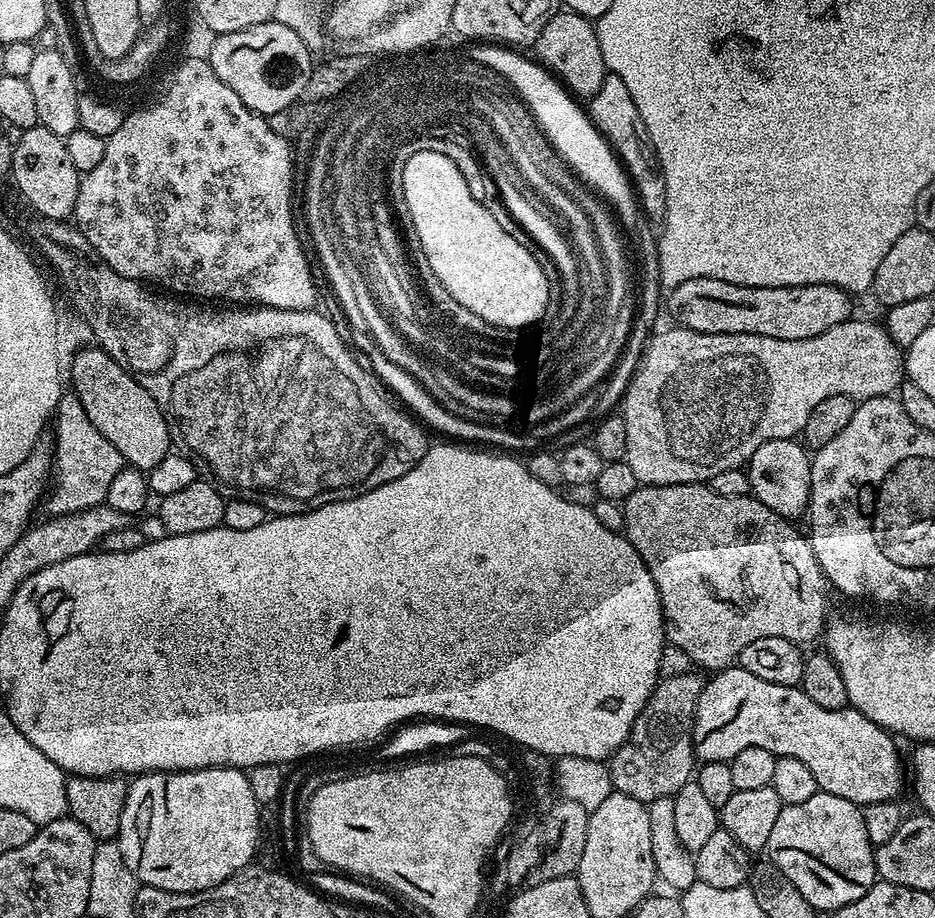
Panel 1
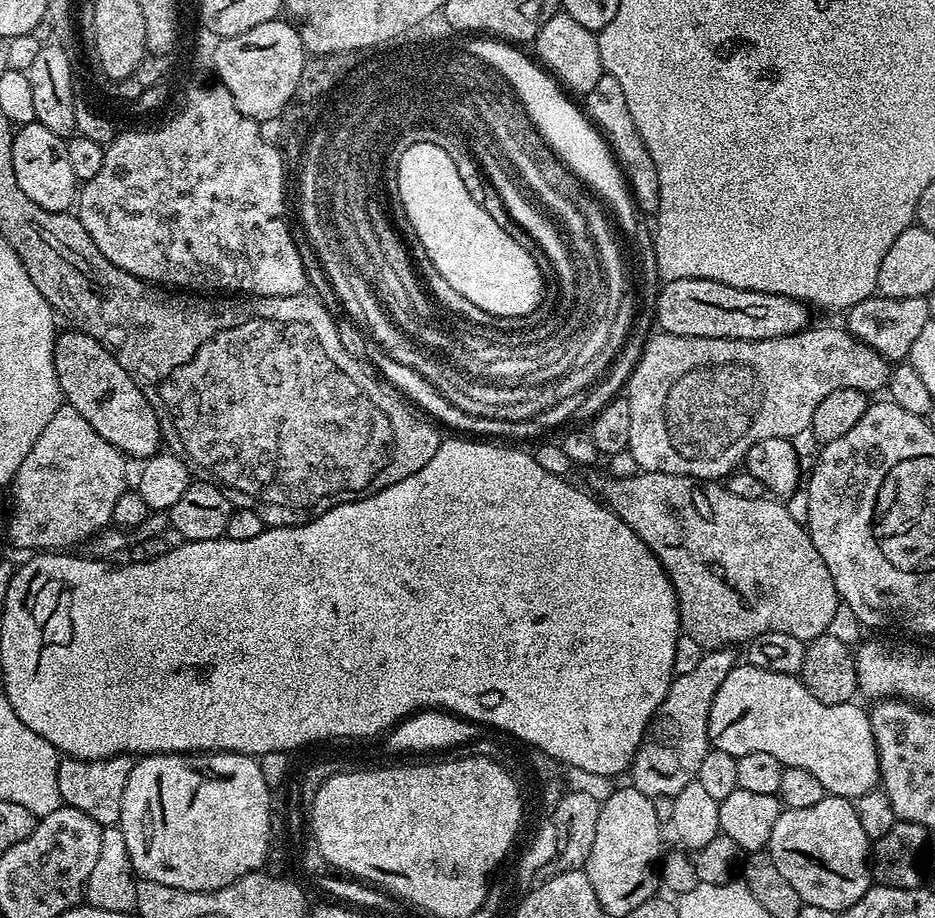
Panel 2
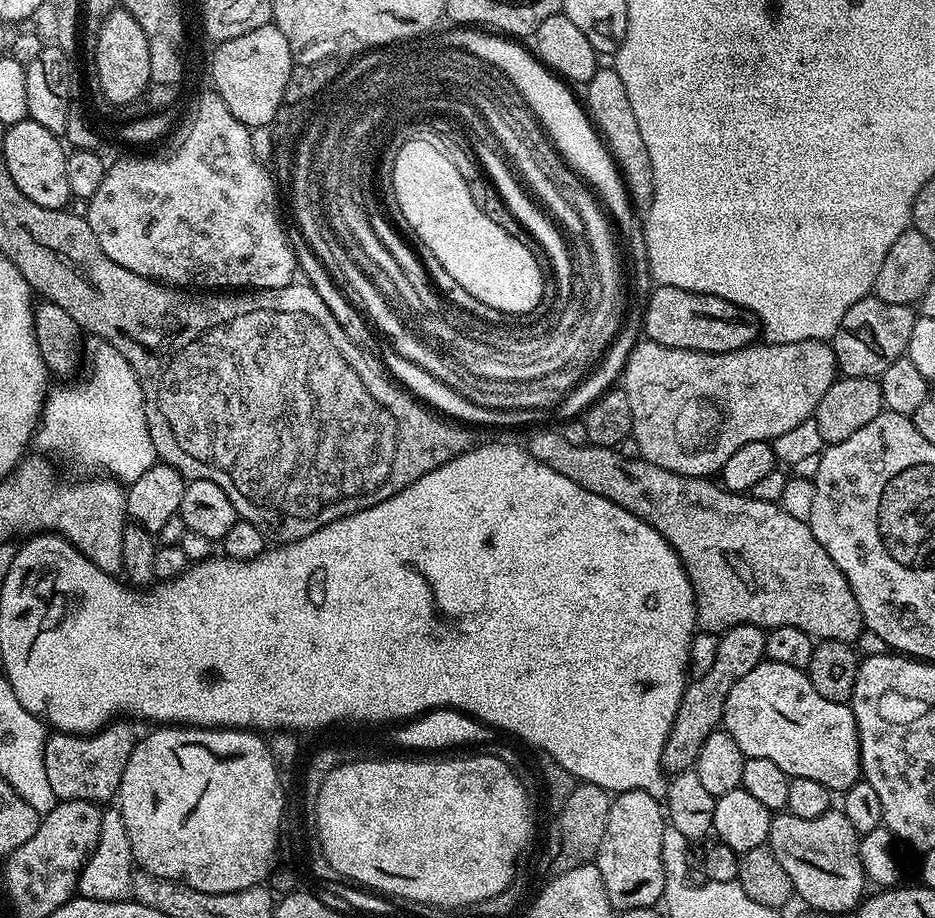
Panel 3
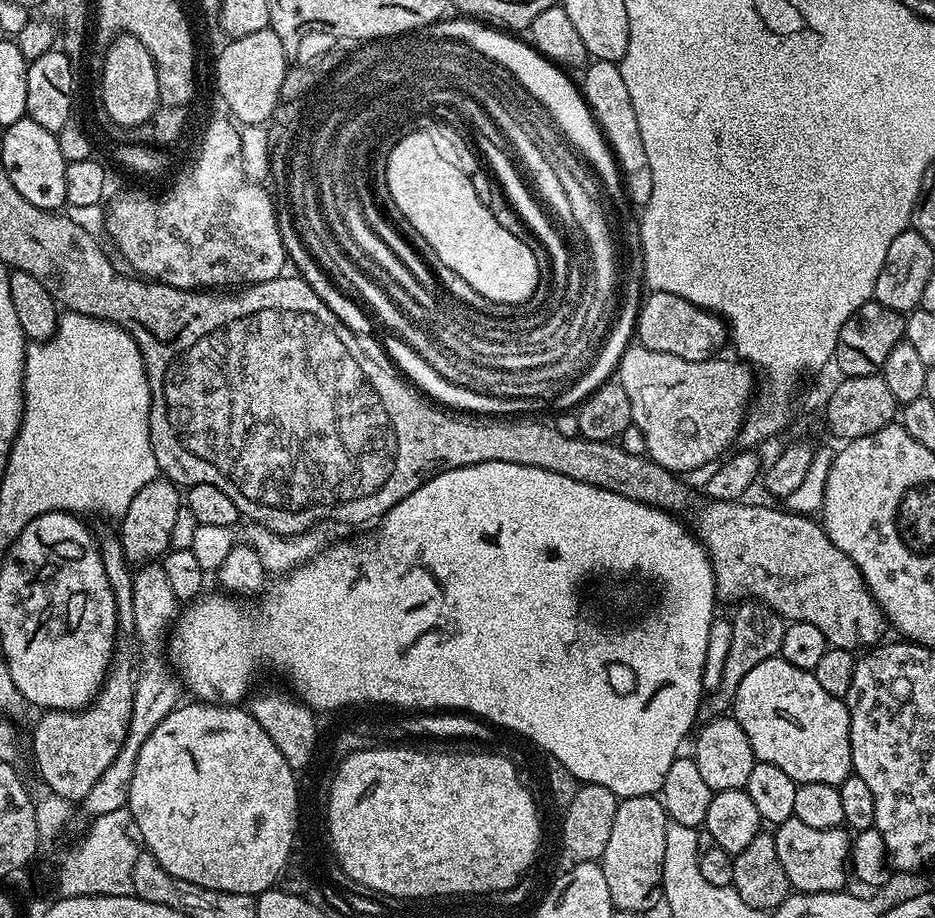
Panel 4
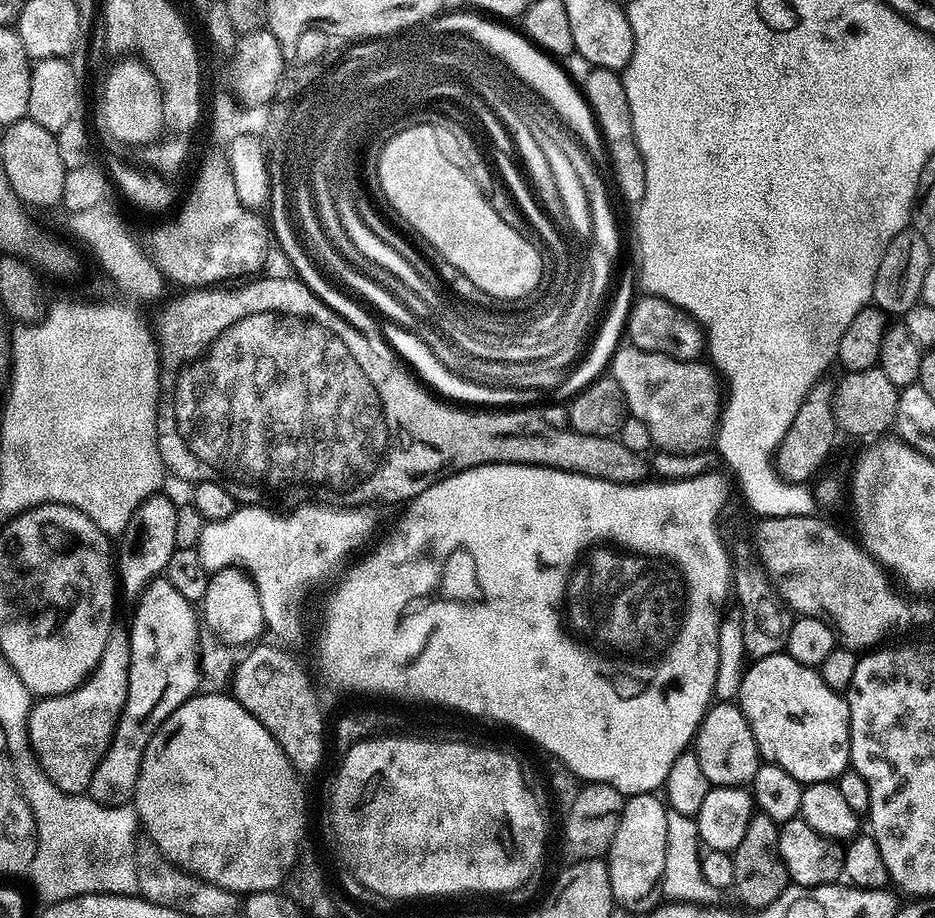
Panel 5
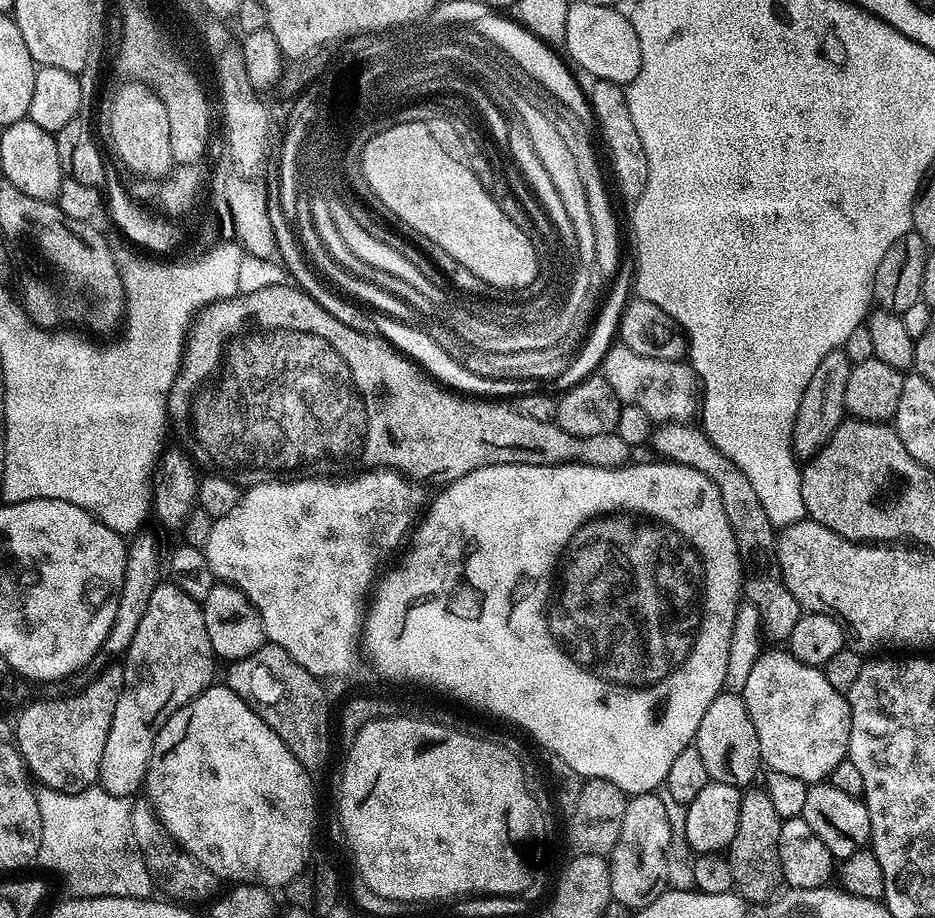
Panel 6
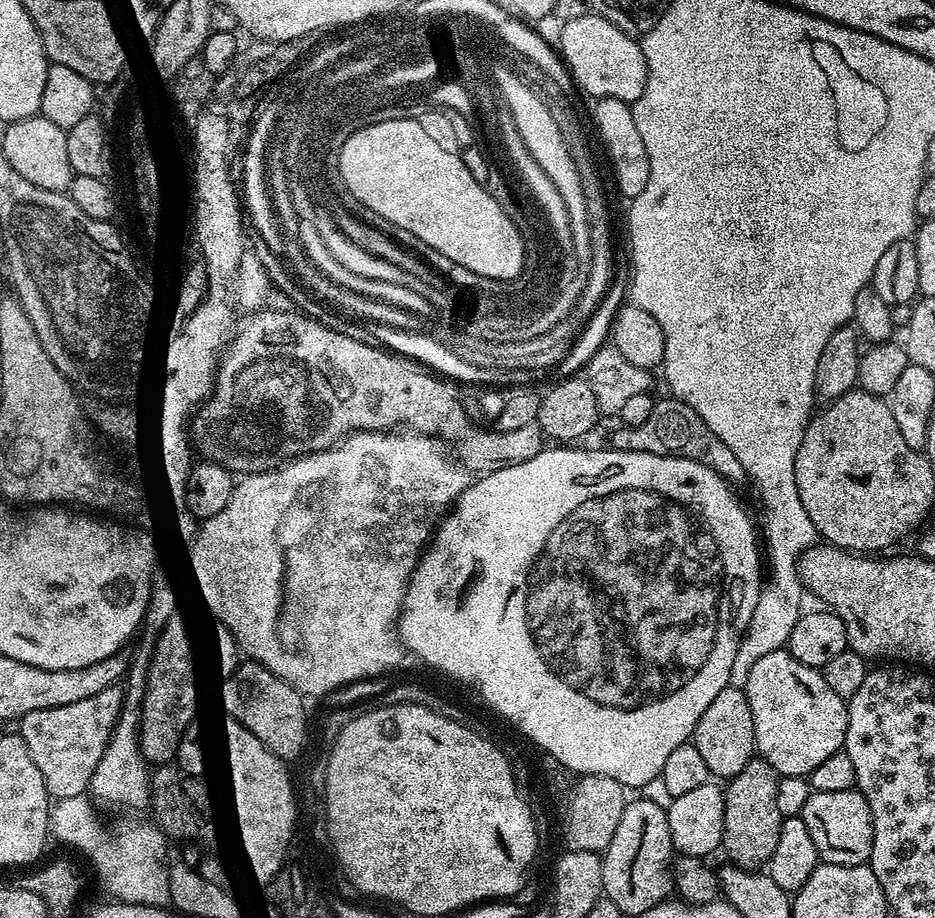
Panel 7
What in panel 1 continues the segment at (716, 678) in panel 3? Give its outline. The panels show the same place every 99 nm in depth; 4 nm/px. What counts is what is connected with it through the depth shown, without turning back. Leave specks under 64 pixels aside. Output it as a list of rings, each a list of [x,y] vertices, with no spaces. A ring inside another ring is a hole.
[[[696,670],[677,676],[664,676],[657,683],[652,697],[638,714],[626,742],[607,761],[615,791],[641,800],[646,806],[654,798],[675,796],[682,785],[693,779],[697,758],[692,750],[692,723],[705,683],[705,677]]]

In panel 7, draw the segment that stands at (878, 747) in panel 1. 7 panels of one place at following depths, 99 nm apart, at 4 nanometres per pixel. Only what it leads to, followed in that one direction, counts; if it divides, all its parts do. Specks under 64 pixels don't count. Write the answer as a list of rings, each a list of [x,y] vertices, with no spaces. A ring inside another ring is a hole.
[[[786,650],[766,654],[750,670],[750,678],[743,687],[748,695],[750,710],[754,714],[754,730],[756,731],[756,751],[759,759],[770,762],[774,770],[781,776],[811,777],[812,772],[830,754],[841,751],[846,738],[846,726],[848,725],[848,706],[846,701],[834,694],[830,686],[826,686],[823,671],[802,666],[802,662],[794,659]]]

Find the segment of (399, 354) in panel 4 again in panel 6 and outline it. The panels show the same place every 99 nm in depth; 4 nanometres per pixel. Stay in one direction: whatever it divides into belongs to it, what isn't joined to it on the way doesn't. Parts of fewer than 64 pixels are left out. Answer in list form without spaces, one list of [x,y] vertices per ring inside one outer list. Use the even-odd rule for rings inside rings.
[[[381,315],[378,320],[378,332],[383,339],[387,340],[397,352],[403,352],[409,360],[420,365],[433,380],[439,382],[443,387],[449,390],[455,390],[460,394],[467,394],[472,398],[515,398],[534,394],[538,390],[538,384],[535,380],[499,380],[498,378],[482,378],[480,372],[470,370],[462,366],[438,342],[434,337],[430,337],[423,327],[411,328],[408,324],[403,324],[402,319],[395,315]]]

